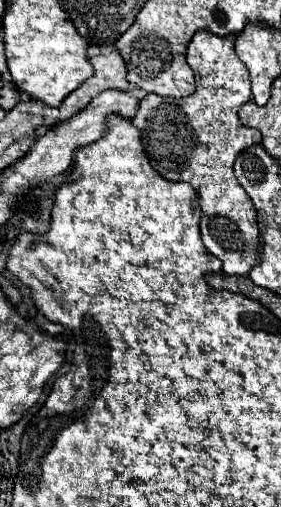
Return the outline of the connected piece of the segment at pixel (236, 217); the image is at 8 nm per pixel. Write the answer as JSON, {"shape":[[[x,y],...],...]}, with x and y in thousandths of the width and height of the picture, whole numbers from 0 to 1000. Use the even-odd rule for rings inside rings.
{"shape":[[[701,61],[665,93],[665,124],[701,156],[694,183],[658,195],[523,183],[495,199],[466,243],[502,262],[502,282],[537,329],[573,349],[658,357],[701,377],[715,404],[715,471],[744,499],[794,515],[794,538],[879,542],[915,507],[922,452],[907,408],[829,345],[829,318],[879,286],[929,282],[929,262],[858,247],[843,231],[858,203],[893,195],[893,156],[829,89],[836,69],[779,73],[744,61]]]}

